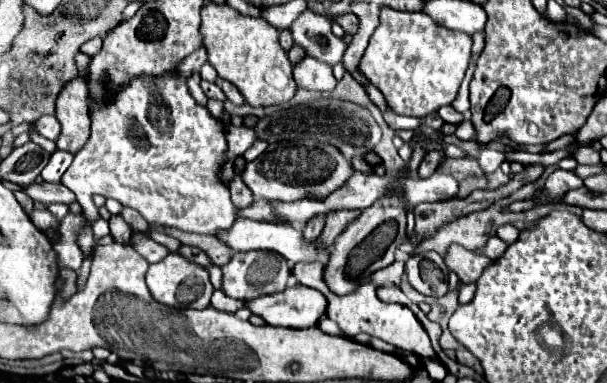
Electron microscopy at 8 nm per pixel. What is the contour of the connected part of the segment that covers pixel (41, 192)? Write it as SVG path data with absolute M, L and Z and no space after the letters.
M30 184L24 188L24 192L32 200L40 200L42 204L52 204L52 202L62 202L62 204L72 204L76 202L76 196L64 186L64 184Z

